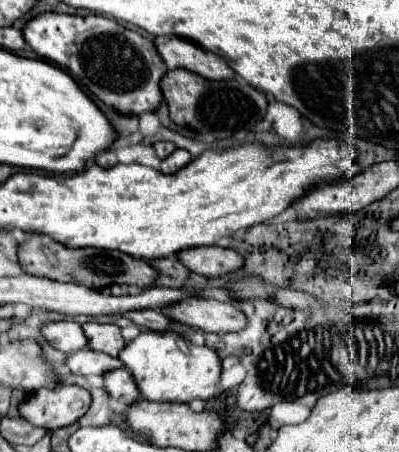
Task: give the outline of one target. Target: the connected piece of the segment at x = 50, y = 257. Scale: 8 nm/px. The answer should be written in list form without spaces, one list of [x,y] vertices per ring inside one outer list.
[[[27,233],[27,241],[19,247],[19,263],[21,267],[37,277],[47,277],[53,281],[63,283],[79,283],[93,289],[105,289],[113,283],[125,283],[135,285],[139,289],[145,289],[157,281],[157,269],[149,265],[145,259],[131,259],[131,255],[123,255],[121,251],[103,251],[103,249],[69,249],[61,243],[55,243],[47,235]]]

